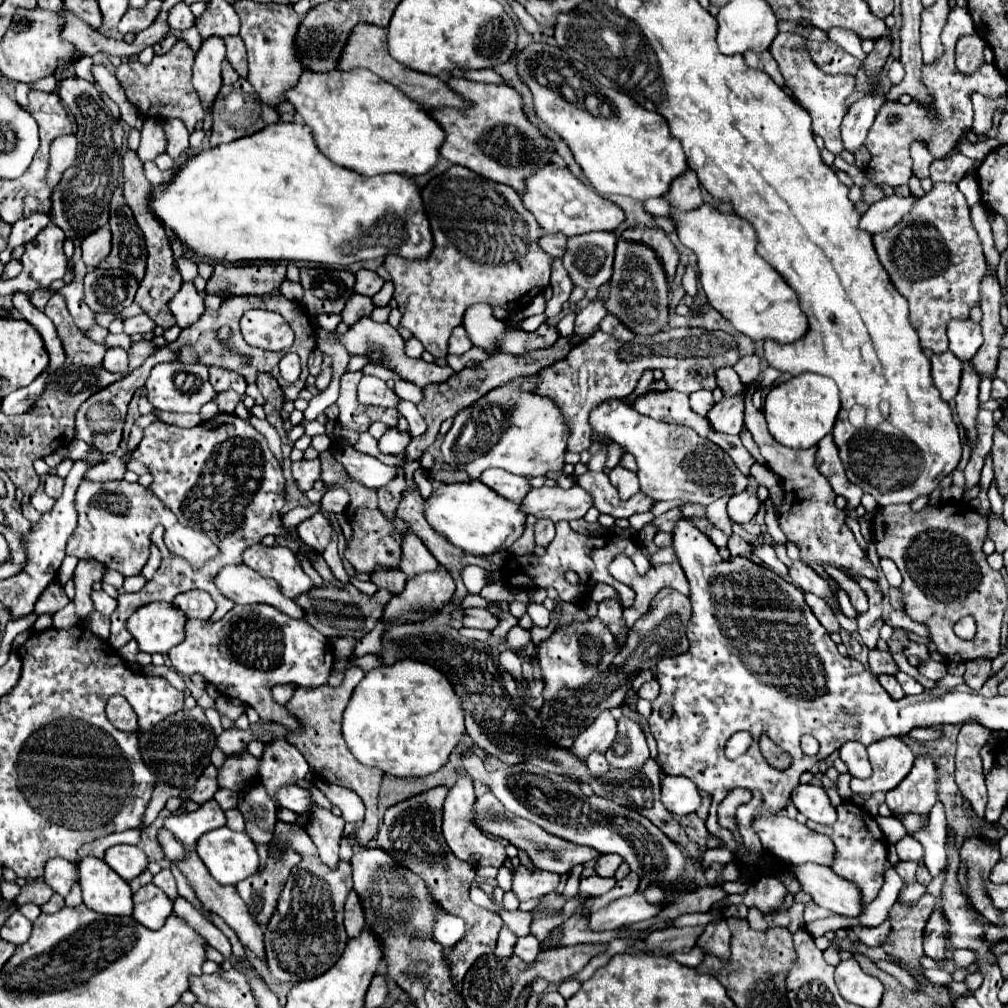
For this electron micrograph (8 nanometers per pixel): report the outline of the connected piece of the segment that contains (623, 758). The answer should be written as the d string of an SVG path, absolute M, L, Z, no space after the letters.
M628 716L618 720L618 734L614 744L606 752L606 760L612 768L638 770L648 760L648 744L640 724Z

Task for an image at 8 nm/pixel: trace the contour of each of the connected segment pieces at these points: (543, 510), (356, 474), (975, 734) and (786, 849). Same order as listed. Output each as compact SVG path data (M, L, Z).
M574 484L570 490L560 486L542 486L532 490L524 500L524 510L528 514L548 518L554 524L560 520L584 518L592 506L592 496L578 484Z
M348 444L334 446L332 454L340 464L344 464L346 472L354 480L364 482L368 488L380 488L380 486L384 486L384 484L388 484L390 480L396 478L396 468L394 466L386 466L380 460L376 460L374 456L356 452Z
M968 722L960 728L958 734L958 752L956 752L956 784L964 798L970 800L974 812L984 816L986 810L986 784L982 774L980 748L990 740L990 730L982 728L976 722Z
M766 814L758 820L754 820L754 830L762 840L762 846L770 852L774 852L774 856L782 858L784 862L790 864L806 864L806 862L814 862L814 864L822 864L822 866L830 866L834 860L834 844L828 836L818 834L814 830L810 830L808 826L790 820L788 816L780 816L780 814Z

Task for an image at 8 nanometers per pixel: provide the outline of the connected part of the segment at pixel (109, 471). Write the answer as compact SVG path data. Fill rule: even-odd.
M108 454L108 460L92 466L90 472L86 472L86 478L92 482L108 482L108 480L122 480L124 474L126 474L126 462L116 454Z

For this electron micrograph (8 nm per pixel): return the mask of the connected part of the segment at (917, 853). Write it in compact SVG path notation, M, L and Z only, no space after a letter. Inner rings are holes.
M904 836L902 840L898 840L894 844L894 848L896 848L896 854L898 854L900 860L916 860L916 862L920 862L922 856L924 856L924 850L922 850L920 842L914 840L912 836Z

